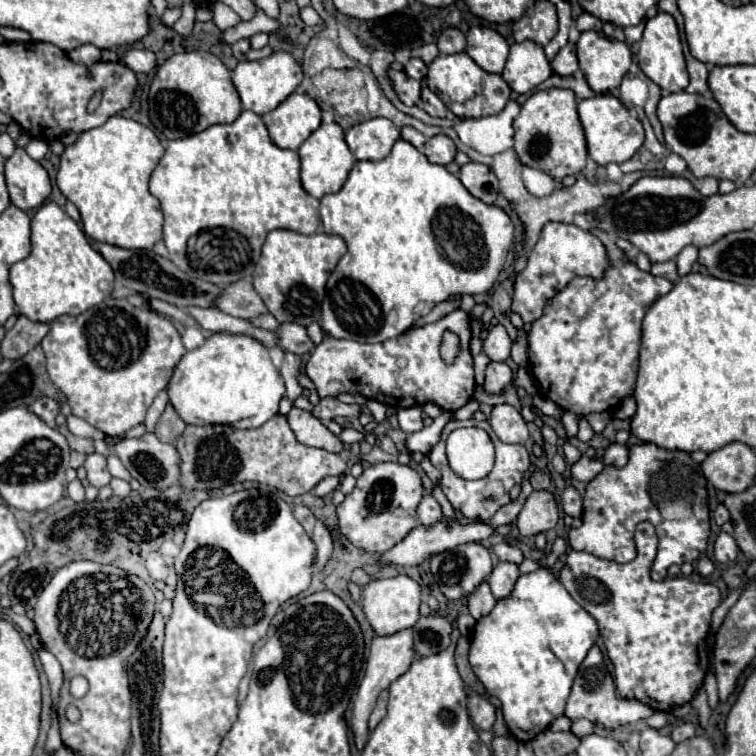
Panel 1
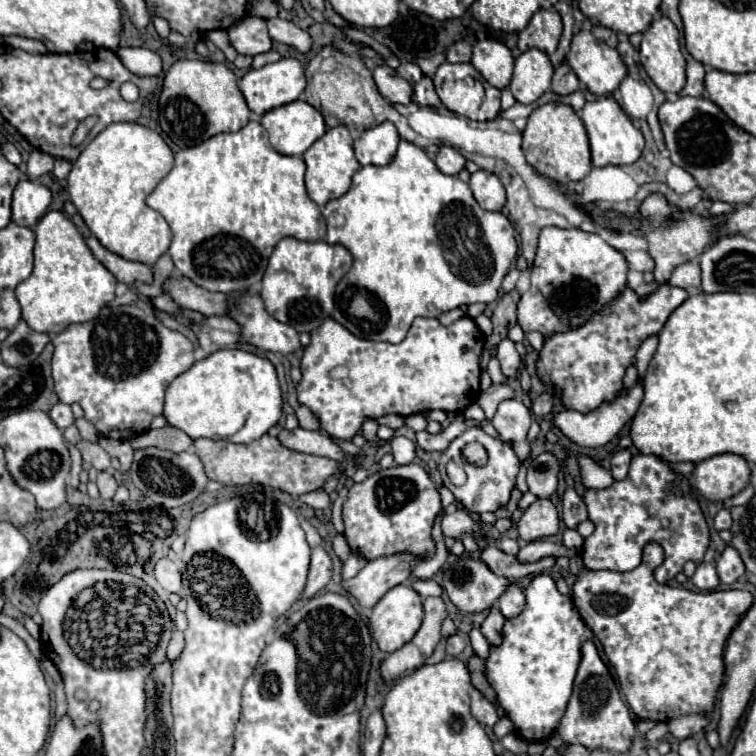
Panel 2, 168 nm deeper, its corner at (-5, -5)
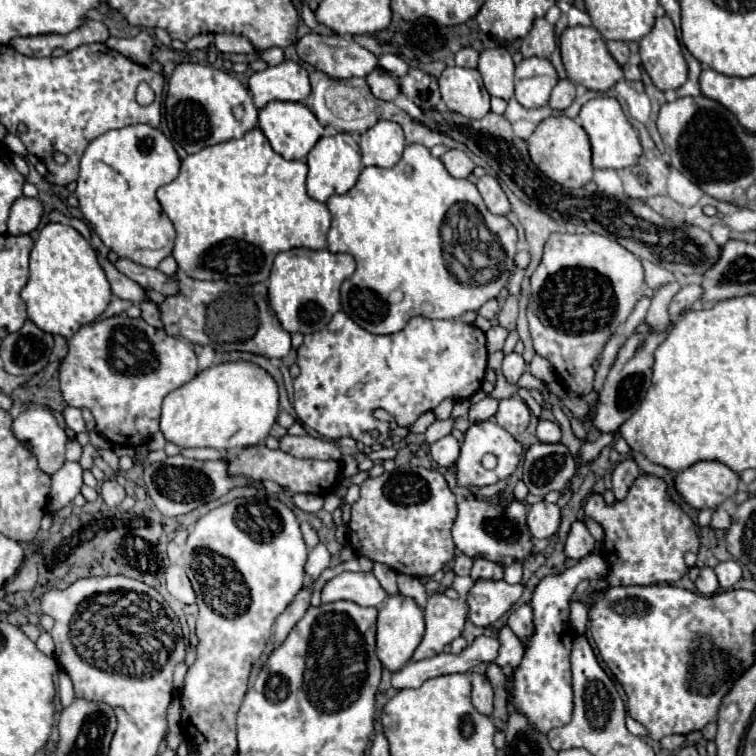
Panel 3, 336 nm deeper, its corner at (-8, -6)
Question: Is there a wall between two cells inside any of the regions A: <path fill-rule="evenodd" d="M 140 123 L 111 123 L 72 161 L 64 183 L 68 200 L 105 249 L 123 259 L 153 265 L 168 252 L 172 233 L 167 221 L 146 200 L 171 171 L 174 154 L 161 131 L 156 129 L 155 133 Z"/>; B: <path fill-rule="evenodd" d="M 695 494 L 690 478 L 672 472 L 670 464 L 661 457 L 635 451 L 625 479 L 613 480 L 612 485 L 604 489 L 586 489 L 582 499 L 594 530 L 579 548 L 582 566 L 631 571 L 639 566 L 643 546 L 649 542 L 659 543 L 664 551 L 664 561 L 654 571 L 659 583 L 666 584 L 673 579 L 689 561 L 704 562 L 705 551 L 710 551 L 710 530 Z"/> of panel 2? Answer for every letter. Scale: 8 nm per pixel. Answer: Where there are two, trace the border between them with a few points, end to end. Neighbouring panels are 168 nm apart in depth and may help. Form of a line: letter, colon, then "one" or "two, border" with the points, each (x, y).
A: one
B: one

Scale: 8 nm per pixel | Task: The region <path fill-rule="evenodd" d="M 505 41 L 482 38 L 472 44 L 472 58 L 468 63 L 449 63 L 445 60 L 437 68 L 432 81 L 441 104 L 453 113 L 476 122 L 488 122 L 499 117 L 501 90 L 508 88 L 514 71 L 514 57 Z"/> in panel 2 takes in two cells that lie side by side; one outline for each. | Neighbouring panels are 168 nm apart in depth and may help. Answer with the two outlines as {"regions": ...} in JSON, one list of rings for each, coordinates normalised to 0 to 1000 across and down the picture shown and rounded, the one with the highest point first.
{"regions":[[[[638,50],[624,58],[623,85],[642,108],[656,118],[672,116],[680,94],[680,75],[668,54]]],[[[589,79],[571,101],[583,138],[599,149],[619,155],[630,161],[646,161],[660,155],[663,148],[663,119],[642,108],[636,97],[619,83],[594,83]]]]}

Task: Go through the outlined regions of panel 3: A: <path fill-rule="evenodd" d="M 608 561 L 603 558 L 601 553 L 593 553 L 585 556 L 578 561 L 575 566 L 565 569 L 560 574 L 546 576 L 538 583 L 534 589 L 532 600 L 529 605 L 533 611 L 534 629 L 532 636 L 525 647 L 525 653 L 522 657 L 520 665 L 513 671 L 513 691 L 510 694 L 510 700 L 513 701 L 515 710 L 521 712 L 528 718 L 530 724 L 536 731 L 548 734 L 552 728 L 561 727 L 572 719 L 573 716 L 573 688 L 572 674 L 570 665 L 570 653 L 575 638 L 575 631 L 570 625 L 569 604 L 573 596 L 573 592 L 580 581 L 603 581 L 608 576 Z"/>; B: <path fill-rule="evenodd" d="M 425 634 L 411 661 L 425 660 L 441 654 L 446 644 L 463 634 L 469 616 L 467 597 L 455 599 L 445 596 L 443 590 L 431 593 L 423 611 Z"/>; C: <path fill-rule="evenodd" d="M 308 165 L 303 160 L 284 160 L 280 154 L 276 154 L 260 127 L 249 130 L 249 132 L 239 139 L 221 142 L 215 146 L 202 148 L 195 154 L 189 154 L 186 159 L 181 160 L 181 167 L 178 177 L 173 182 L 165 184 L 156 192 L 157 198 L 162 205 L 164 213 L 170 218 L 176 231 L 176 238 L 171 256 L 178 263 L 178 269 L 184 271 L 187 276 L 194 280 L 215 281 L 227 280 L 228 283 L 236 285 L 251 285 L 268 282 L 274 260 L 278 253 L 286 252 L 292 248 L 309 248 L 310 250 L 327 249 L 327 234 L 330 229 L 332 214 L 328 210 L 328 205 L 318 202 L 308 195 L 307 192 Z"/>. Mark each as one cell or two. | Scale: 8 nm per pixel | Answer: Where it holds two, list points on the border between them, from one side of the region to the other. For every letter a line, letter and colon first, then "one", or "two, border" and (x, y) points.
A: one
B: one
C: one

